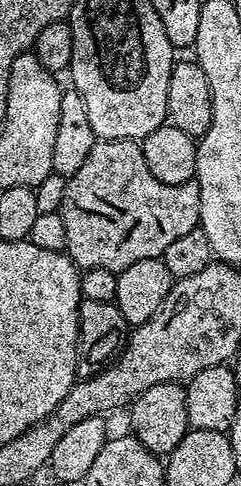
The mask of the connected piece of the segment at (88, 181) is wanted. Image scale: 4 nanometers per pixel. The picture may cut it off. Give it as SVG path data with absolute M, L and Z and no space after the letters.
M98 140L83 166L66 179L60 213L67 229L65 252L78 269L102 268L120 274L127 266L143 262L143 258L164 257L171 242L200 225L199 186L196 179L182 184L159 182L147 170L147 158L143 158L143 150L136 140Z

